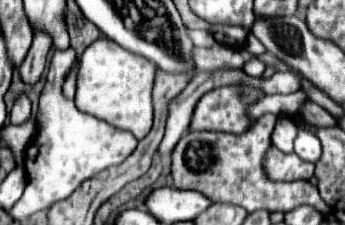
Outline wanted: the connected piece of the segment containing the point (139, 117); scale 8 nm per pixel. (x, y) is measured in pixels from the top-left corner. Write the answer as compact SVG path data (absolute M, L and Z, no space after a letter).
M98 38L80 58L80 70L76 80L76 106L86 114L98 116L116 128L132 132L142 140L152 128L152 86L156 78L156 66L132 52L120 48L108 38Z

